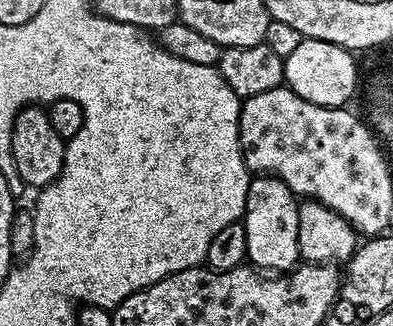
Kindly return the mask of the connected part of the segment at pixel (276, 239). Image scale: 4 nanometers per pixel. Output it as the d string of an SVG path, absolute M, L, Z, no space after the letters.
M259 174L252 179L241 223L245 230L247 260L256 269L271 274L286 274L300 263L297 246L299 205L293 190L289 190L289 186L285 186L278 176Z

